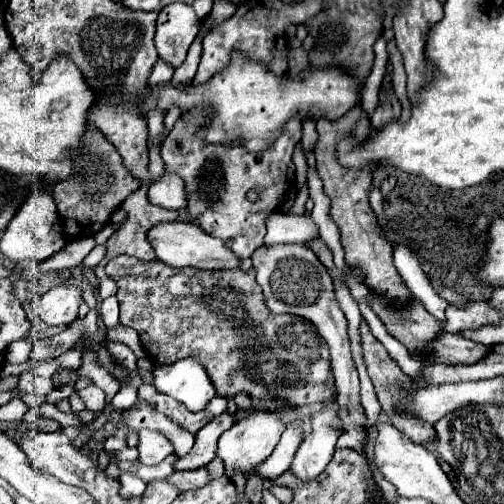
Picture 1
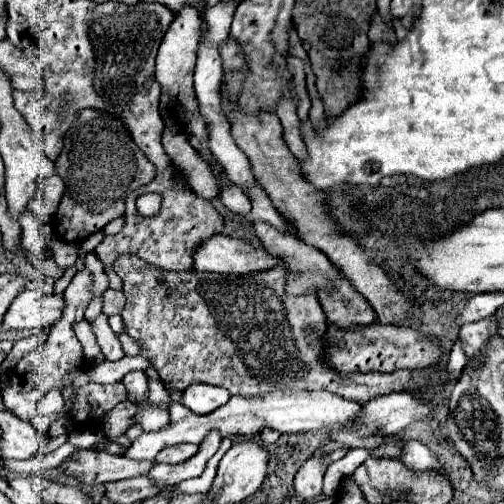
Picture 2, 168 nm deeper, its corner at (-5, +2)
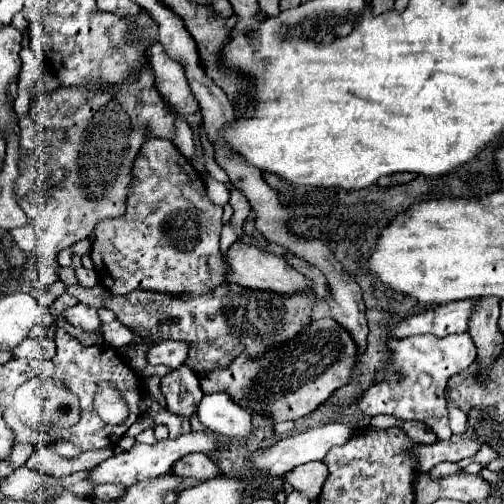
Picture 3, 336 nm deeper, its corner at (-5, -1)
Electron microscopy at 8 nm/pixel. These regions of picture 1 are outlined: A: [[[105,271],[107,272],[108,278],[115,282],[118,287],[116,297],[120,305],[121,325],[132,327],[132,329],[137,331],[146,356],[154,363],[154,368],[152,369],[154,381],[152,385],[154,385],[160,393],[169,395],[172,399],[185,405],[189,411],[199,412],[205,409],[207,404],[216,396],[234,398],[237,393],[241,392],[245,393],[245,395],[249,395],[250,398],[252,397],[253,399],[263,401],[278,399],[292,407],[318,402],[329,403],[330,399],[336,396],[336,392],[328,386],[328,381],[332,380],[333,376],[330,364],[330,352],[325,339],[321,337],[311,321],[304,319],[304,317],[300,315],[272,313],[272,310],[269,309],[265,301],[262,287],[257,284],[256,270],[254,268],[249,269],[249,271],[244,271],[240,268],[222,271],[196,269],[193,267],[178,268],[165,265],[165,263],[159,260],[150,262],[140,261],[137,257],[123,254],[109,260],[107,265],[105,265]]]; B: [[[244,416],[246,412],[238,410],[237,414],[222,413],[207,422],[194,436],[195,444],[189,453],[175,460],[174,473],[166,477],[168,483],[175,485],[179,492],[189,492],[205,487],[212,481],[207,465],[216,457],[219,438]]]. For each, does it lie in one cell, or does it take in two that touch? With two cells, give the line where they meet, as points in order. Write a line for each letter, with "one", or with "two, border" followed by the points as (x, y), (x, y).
A: two, border (154, 364), (171, 364), (183, 357), (194, 357), (203, 367), (217, 395)
B: two, border (206, 468), (201, 467), (174, 472)

